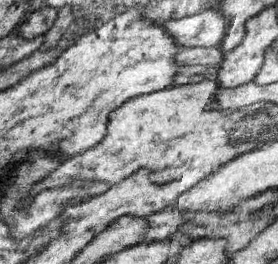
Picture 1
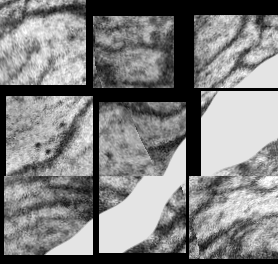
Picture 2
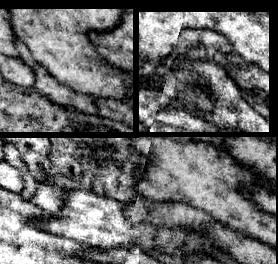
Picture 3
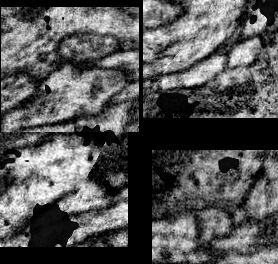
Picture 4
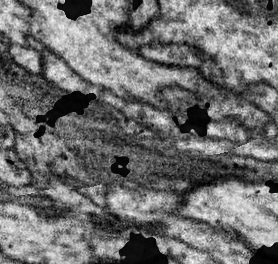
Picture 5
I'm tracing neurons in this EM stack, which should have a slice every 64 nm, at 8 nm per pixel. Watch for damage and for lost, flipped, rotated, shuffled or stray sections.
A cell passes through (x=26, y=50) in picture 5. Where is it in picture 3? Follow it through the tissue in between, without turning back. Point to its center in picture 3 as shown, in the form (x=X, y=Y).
(x=13, y=70)

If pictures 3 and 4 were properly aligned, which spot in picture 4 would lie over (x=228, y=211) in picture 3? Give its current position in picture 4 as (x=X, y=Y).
(x=48, y=189)

